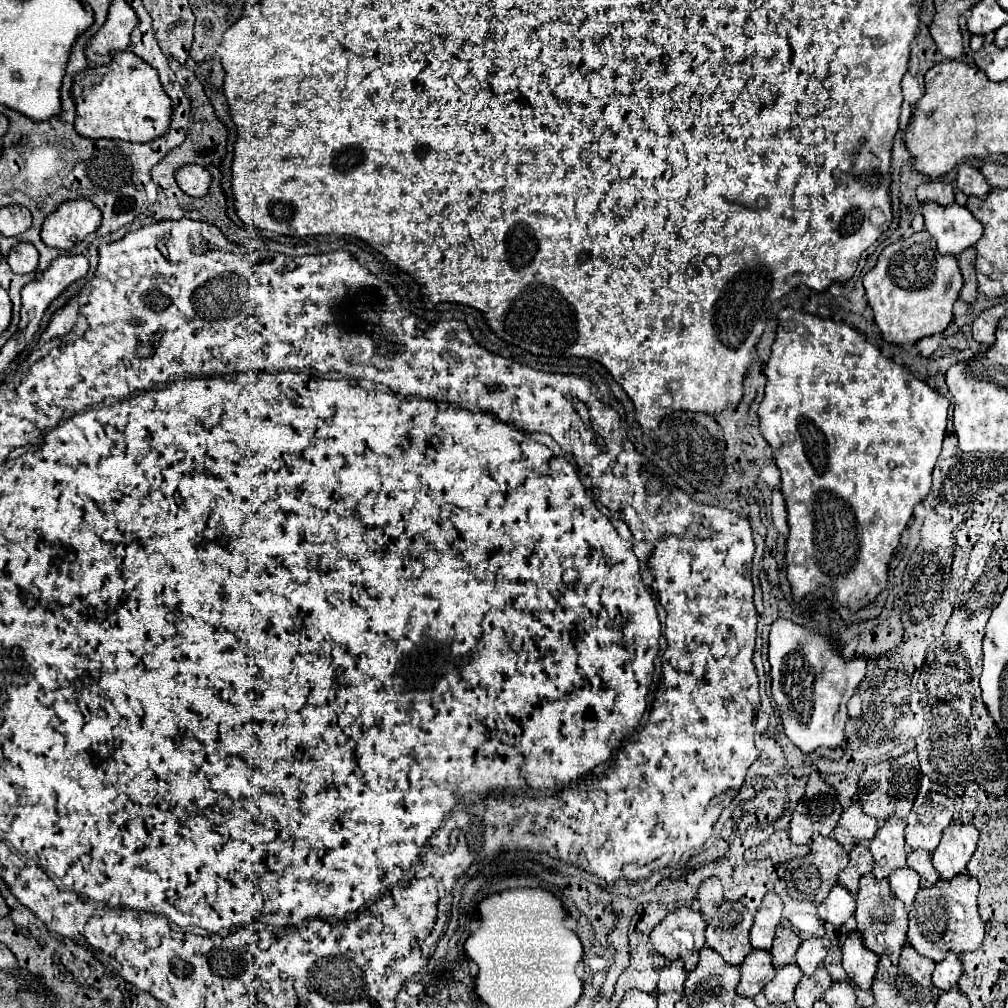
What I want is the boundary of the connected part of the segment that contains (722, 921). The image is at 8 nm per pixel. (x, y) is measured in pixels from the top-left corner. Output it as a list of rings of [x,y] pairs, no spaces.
[[[724,901],[706,929],[706,945],[716,949],[726,963],[740,965],[752,951],[752,923],[754,915],[740,901]]]

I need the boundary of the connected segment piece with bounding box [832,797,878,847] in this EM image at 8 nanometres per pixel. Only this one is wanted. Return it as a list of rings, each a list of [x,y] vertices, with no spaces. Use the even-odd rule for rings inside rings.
[[[854,797],[852,805],[842,811],[832,835],[844,847],[852,847],[856,843],[868,843],[876,835],[876,831],[878,831],[878,821],[862,813],[862,803],[858,797]]]

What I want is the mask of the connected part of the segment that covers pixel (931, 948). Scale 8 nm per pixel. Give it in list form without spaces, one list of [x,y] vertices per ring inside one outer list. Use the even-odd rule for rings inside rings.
[[[960,873],[948,881],[940,879],[930,889],[920,889],[916,901],[908,909],[908,943],[916,947],[920,955],[936,963],[942,961],[948,951],[976,951],[984,937],[984,921],[978,913],[978,887],[976,877]]]

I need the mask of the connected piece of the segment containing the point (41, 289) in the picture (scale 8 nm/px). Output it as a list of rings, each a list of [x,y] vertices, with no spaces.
[[[62,255],[42,273],[40,279],[22,289],[22,319],[18,331],[36,331],[48,305],[60,297],[72,283],[88,275],[88,259],[84,255]]]

